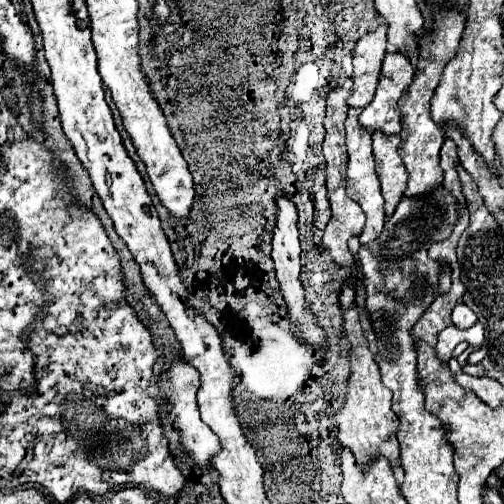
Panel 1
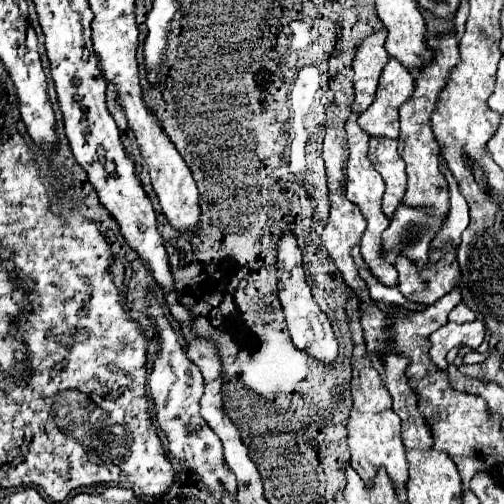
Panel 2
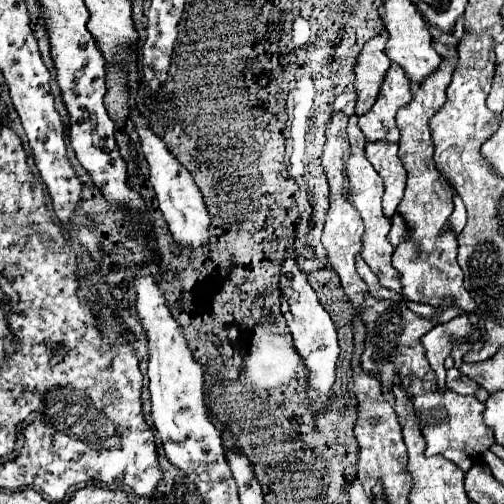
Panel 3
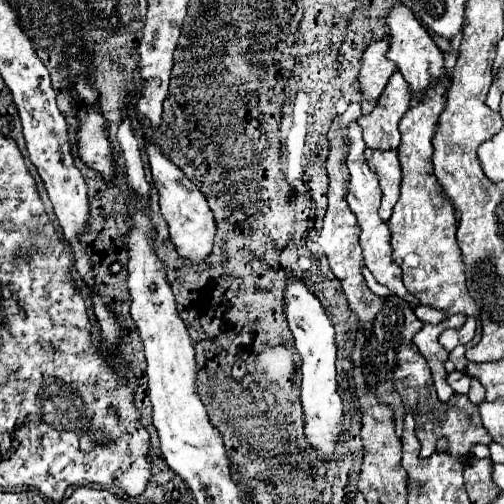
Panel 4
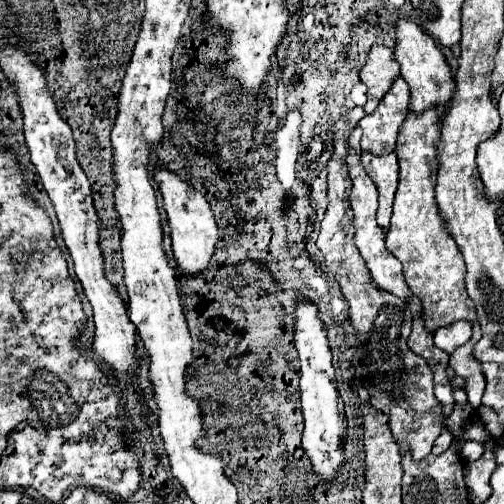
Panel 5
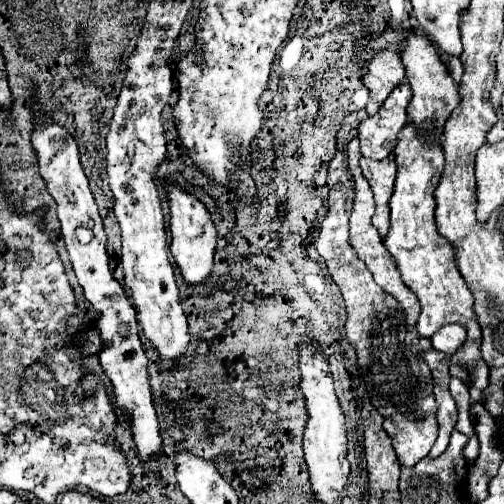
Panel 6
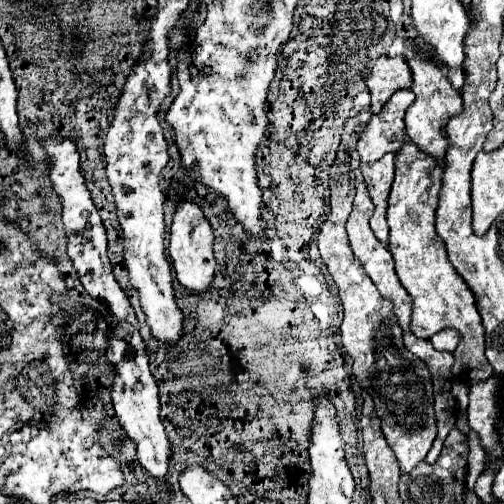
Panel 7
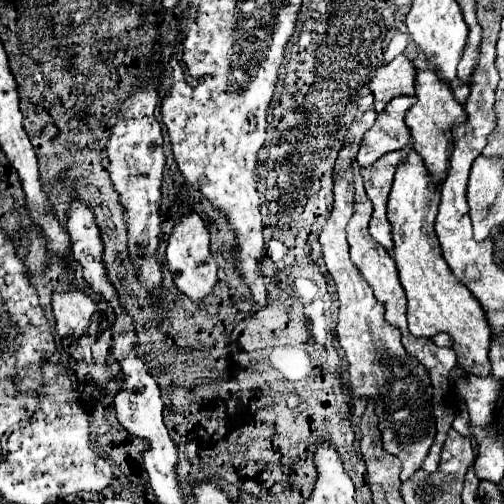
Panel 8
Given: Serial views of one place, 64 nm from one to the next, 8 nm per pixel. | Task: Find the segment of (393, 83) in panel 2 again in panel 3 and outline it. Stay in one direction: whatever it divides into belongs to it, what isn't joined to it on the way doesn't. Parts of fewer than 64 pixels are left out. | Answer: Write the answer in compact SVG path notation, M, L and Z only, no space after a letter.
M392 64L382 82L376 104L368 114L358 118L358 126L364 132L366 140L398 144L400 132L396 126L396 112L410 100L412 100L410 82L404 76L404 70L398 64Z

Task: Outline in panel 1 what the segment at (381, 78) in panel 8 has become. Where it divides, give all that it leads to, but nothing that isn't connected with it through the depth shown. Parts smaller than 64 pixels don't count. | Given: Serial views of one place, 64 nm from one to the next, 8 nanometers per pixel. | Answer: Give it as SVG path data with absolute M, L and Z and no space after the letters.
M380 24L380 28L376 32L362 36L356 44L354 74L352 74L354 90L352 90L352 98L348 100L350 108L366 108L374 96L382 60L388 52L386 30L388 30L388 26Z

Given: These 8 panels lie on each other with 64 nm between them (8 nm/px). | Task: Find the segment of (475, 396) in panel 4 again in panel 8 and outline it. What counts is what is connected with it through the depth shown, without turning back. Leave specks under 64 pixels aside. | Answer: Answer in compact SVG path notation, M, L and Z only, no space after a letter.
M410 152L404 162L400 162L392 192L388 198L388 220L392 224L394 238L394 262L400 272L400 282L408 298L408 328L414 336L432 338L440 332L452 338L452 348L456 350L458 364L476 376L490 374L490 336L492 326L480 302L460 284L448 264L442 258L440 242L434 232L434 218L438 212L440 190L434 184L420 160L418 152Z

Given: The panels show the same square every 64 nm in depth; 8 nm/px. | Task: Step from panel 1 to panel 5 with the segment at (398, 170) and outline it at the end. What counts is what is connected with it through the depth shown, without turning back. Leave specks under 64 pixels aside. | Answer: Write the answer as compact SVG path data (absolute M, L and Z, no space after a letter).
M364 152L362 166L378 188L378 214L376 214L378 226L388 230L390 214L392 214L392 200L394 200L396 186L398 186L396 154L392 152L388 156L372 156Z

